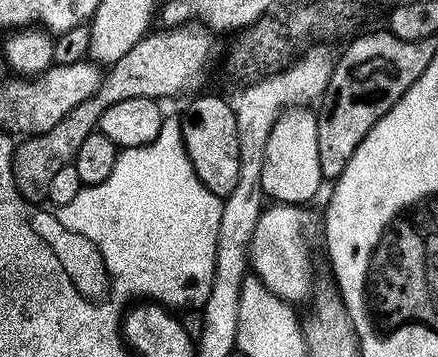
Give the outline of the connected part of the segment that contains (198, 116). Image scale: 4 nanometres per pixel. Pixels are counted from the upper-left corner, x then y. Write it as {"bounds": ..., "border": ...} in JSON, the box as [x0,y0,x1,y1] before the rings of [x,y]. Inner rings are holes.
{"bounds":[181,96,239,200],"border":[[[200,96],[194,99],[190,110],[181,117],[182,140],[185,143],[193,168],[197,176],[204,182],[206,189],[225,200],[231,196],[232,190],[239,182],[239,135],[236,131],[236,118],[233,105],[216,96]]]}

